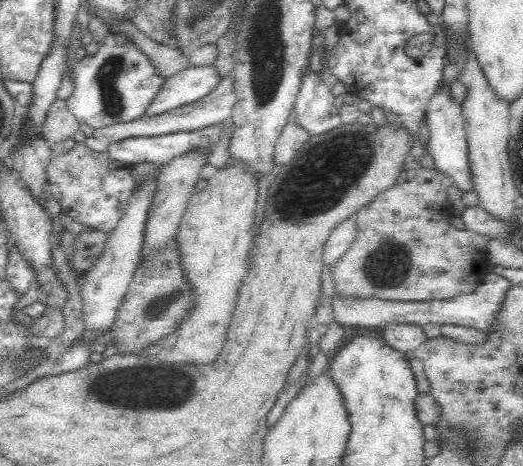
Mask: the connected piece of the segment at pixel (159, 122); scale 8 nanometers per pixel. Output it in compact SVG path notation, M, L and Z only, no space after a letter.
M223 78L222 83L208 95L195 102L178 106L162 112L162 114L154 114L154 116L142 116L131 122L118 122L104 128L97 128L94 136L88 136L84 141L91 150L104 152L112 142L120 141L128 138L152 137L175 134L176 132L198 131L211 125L222 124L224 120L229 120L232 114L232 108L236 102L236 95L232 90L232 82L230 78Z

